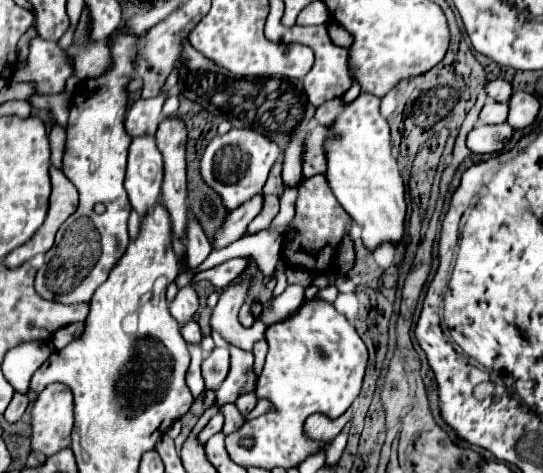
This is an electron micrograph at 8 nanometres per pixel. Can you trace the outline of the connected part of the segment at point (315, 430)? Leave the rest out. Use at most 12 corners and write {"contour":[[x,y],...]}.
{"contour":[[352,407],[334,421],[316,413],[304,429],[312,439],[330,441],[352,419]]}

